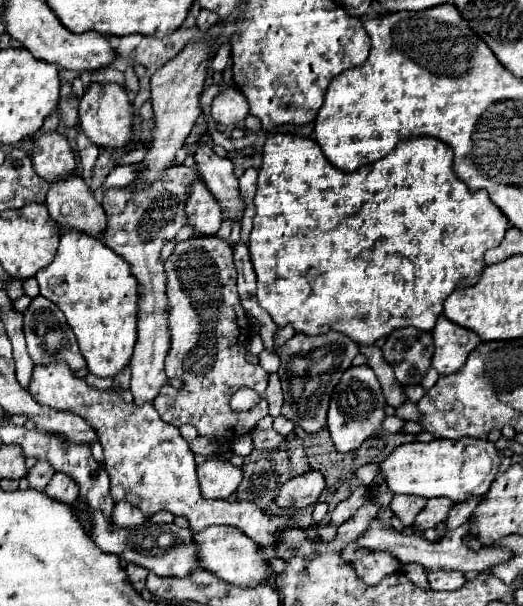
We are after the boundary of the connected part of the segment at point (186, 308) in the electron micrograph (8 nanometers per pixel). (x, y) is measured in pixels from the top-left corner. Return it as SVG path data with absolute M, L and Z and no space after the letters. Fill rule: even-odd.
M190 237L190 239L186 239L186 241L176 243L172 255L164 261L164 273L166 273L166 297L168 297L168 313L166 313L166 315L168 315L168 329L170 329L170 351L168 351L168 355L166 355L166 375L168 375L168 379L178 377L178 379L182 381L182 387L176 389L176 387L172 387L170 383L166 383L166 385L160 389L158 397L154 399L156 411L160 413L160 417L162 417L164 421L168 421L168 423L172 423L172 425L176 425L176 427L186 425L186 423L194 425L202 437L220 437L220 439L232 441L232 439L236 439L236 437L240 437L240 435L250 433L252 427L254 427L262 417L268 415L268 403L266 403L266 399L264 399L264 393L266 393L266 387L268 387L268 373L266 373L260 365L252 365L252 363L246 361L246 345L248 345L250 335L252 335L252 325L250 325L250 319L248 319L248 315L246 315L246 311L244 311L244 307L242 307L242 303L240 303L240 295L238 295L238 289L236 289L236 275L238 275L238 273L236 273L234 259L232 259L232 247L230 247L224 239L220 239L220 237ZM240 387L250 387L250 389L258 391L258 393L262 395L262 399L254 405L254 409L244 411L244 413L234 413L234 411L230 409L230 405L228 405L228 399L230 399L230 395L232 395L234 391L238 391Z

